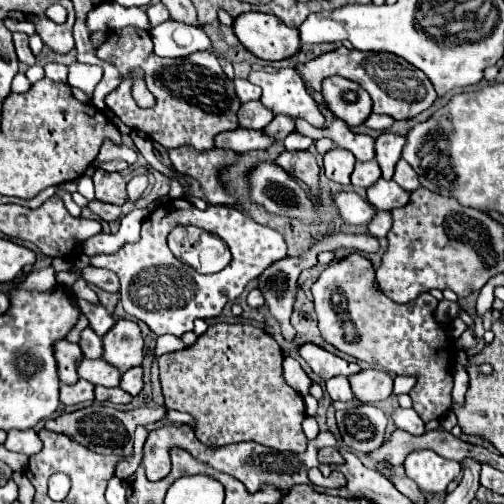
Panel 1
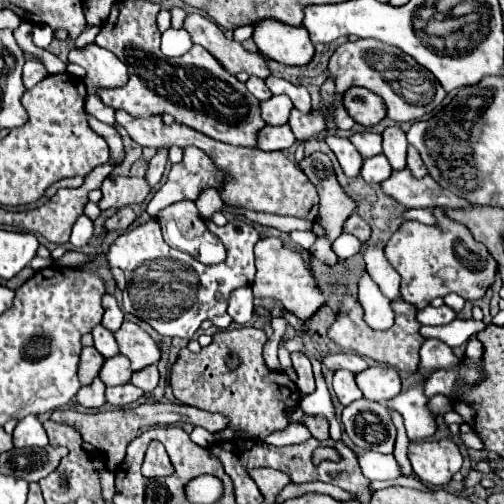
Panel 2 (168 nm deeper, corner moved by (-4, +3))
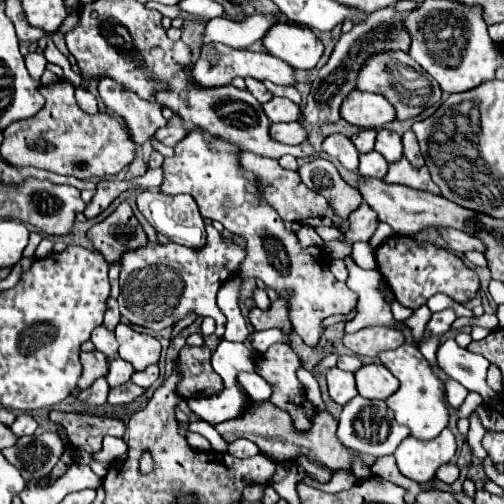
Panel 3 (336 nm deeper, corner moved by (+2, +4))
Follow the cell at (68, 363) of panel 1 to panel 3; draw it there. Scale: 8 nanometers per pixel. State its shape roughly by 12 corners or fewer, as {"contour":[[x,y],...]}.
{"contour":[[98,350],[82,352],[78,386],[88,388],[106,376],[108,358]]}

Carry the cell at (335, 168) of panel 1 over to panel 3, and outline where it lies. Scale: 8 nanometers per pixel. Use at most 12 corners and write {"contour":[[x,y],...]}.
{"contour":[[330,134],[322,152],[358,170],[358,150],[344,134]]}

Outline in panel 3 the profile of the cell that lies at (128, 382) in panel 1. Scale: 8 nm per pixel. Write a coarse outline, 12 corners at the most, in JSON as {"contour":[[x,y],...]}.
{"contour":[[158,366],[134,372],[130,378],[142,388],[150,388],[158,380]]}

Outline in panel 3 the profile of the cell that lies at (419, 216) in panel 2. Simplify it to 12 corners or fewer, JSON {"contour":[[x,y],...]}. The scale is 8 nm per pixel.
{"contour":[[436,228],[454,252],[478,250],[484,244],[466,232]]}

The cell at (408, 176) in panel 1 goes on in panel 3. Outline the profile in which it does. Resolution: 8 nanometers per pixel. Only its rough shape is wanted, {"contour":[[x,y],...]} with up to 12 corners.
{"contour":[[404,132],[404,156],[412,166],[424,166],[416,136]]}

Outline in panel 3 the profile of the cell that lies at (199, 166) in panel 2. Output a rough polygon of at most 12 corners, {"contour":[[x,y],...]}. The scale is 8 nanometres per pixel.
{"contour":[[194,128],[162,164],[162,194],[246,238],[240,278],[286,298],[316,346],[356,294],[320,246],[260,196],[238,148]]}

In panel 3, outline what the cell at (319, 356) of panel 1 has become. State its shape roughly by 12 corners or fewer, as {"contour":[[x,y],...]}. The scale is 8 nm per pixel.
{"contour":[[340,356],[336,366],[356,372],[362,366],[358,356]]}

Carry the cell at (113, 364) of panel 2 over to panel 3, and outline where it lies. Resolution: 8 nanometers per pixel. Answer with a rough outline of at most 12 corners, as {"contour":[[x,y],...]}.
{"contour":[[110,360],[106,380],[114,388],[130,380],[134,368],[126,360]]}

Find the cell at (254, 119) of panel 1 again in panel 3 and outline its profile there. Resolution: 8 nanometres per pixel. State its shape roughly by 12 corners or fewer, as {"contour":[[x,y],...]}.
{"contour":[[274,96],[264,104],[270,122],[294,122],[300,106]]}

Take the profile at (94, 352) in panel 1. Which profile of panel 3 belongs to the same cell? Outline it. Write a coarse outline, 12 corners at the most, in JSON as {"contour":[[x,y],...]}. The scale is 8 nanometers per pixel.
{"contour":[[98,326],[92,342],[106,358],[118,356],[114,332]]}

